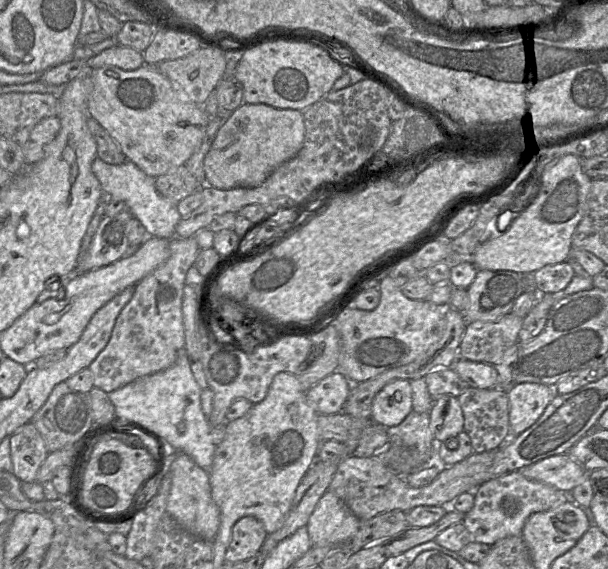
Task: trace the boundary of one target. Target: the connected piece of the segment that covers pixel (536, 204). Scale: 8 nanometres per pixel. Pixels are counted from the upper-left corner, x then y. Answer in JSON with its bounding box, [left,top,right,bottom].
[473,155,592,273]

